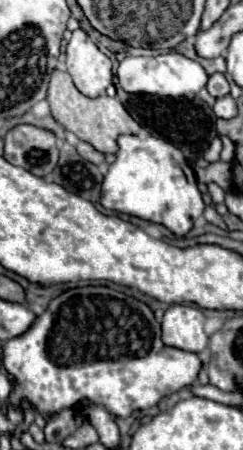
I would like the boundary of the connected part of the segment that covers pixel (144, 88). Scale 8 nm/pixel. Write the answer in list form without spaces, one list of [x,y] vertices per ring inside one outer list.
[[[175,49],[156,56],[128,56],[118,65],[118,85],[132,95],[158,95],[158,97],[191,98],[208,81],[200,63],[178,55]]]

